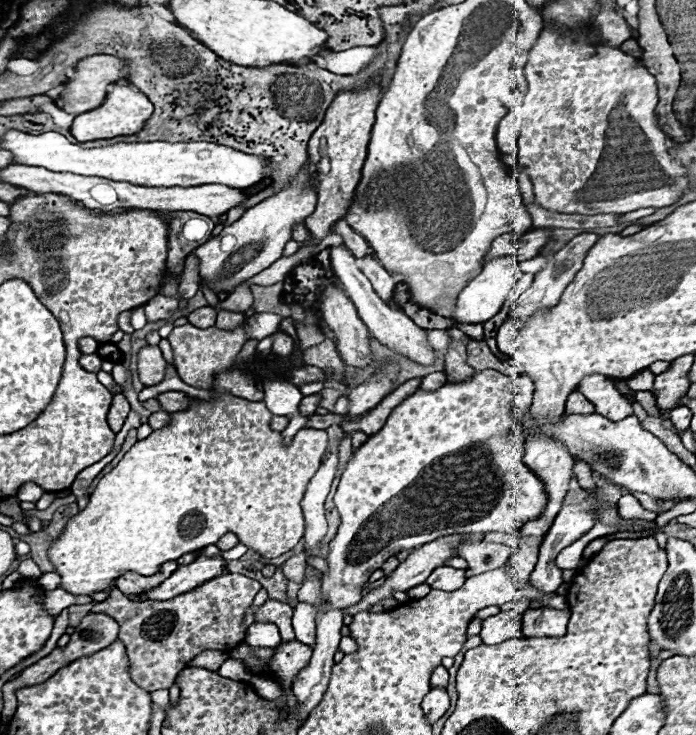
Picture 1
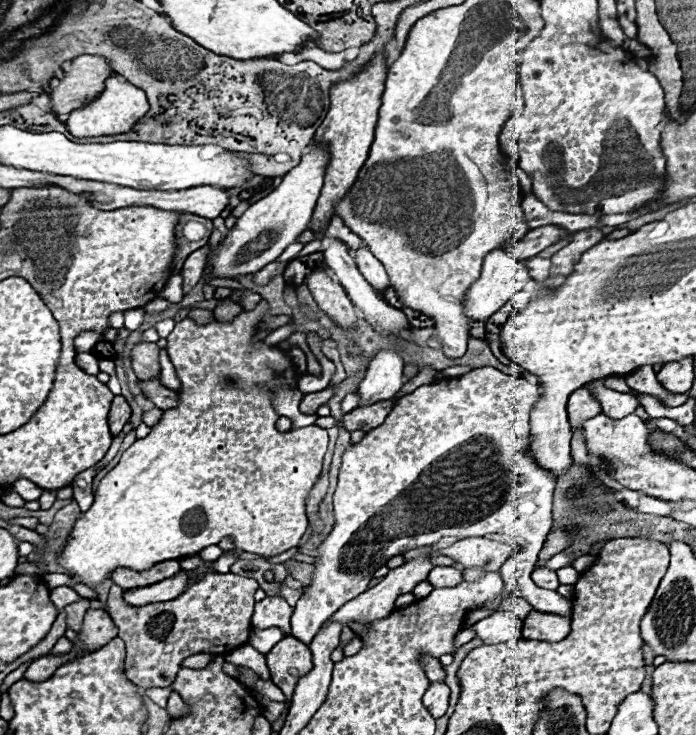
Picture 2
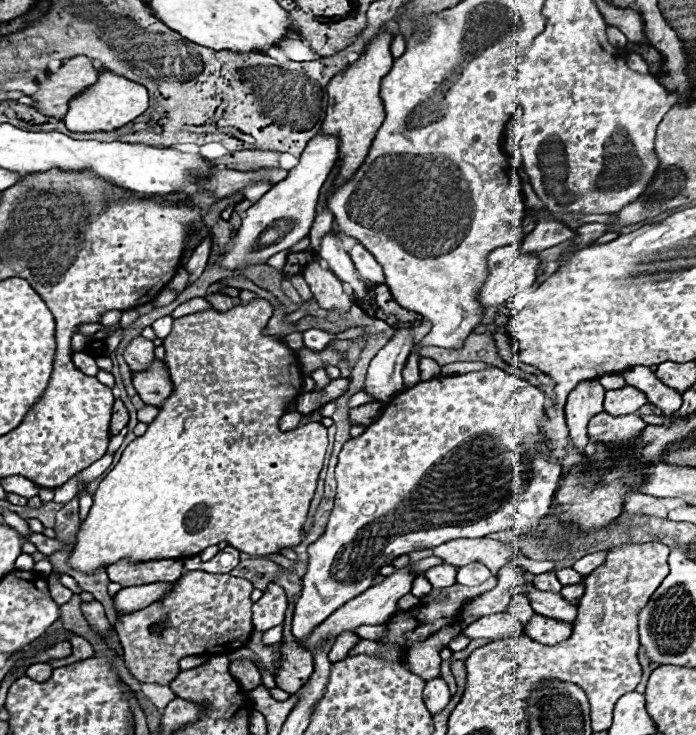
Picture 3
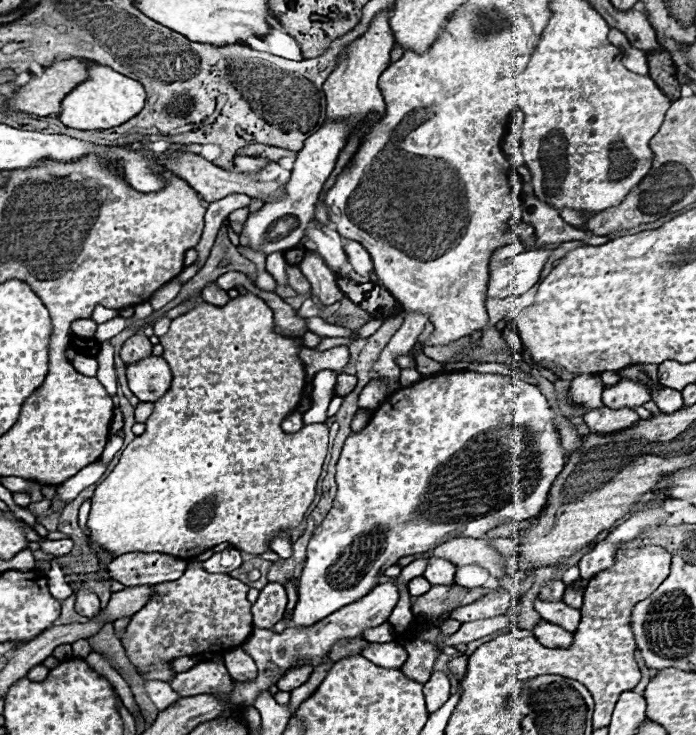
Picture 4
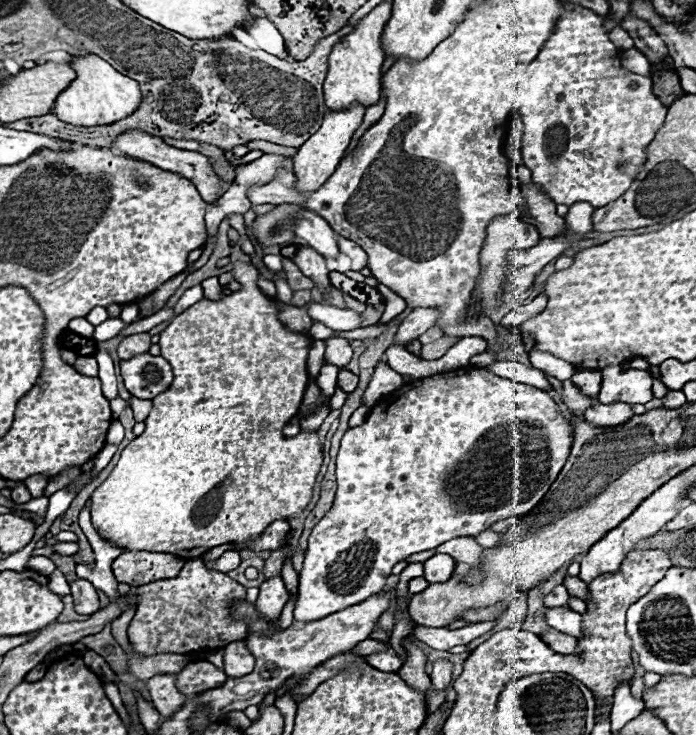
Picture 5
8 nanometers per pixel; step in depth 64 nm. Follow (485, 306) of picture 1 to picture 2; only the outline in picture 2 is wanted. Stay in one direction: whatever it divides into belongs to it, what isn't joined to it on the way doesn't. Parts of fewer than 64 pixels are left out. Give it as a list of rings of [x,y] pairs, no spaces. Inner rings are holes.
[[[492,250],[490,254],[486,254],[484,258],[484,266],[482,266],[482,276],[478,278],[478,282],[472,284],[470,292],[466,294],[466,314],[472,320],[486,320],[490,318],[496,310],[500,310],[518,290],[524,288],[526,282],[530,282],[530,274],[528,274],[528,266],[526,260],[512,260],[508,254],[500,252],[500,250]]]

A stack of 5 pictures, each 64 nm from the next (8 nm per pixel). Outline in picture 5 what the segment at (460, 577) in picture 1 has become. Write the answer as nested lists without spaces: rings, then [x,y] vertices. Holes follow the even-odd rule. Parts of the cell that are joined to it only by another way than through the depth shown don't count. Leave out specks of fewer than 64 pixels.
[[[434,554],[424,562],[424,578],[426,582],[446,582],[456,568],[456,562],[446,554]]]

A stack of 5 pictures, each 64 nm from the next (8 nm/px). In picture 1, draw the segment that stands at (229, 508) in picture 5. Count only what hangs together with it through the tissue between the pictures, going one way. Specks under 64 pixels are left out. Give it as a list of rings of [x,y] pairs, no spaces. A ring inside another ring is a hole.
[[[184,324],[184,326],[176,326],[176,328],[170,332],[168,342],[170,342],[170,346],[172,346],[174,364],[176,364],[176,370],[178,370],[180,378],[182,378],[188,386],[194,386],[194,388],[202,388],[202,390],[212,392],[212,394],[214,394],[214,400],[208,402],[208,400],[200,400],[200,398],[190,398],[190,406],[188,406],[186,410],[182,410],[182,412],[172,412],[170,422],[168,422],[164,428],[154,430],[148,438],[136,442],[136,444],[124,454],[124,458],[120,460],[120,464],[118,464],[112,472],[108,472],[108,474],[98,482],[96,490],[90,494],[88,506],[86,506],[82,512],[78,512],[76,516],[70,518],[70,522],[66,524],[62,536],[52,544],[52,548],[50,548],[50,552],[48,552],[50,562],[56,566],[56,572],[62,576],[60,588],[64,588],[64,590],[68,590],[68,592],[72,592],[72,594],[92,594],[92,592],[102,592],[104,588],[108,588],[108,586],[110,586],[120,574],[124,574],[124,572],[138,572],[138,574],[142,574],[142,576],[150,576],[150,574],[154,574],[154,572],[158,570],[158,566],[162,566],[164,562],[178,560],[180,556],[184,556],[184,554],[188,554],[188,552],[196,552],[196,550],[200,550],[200,548],[206,548],[206,546],[210,546],[210,544],[216,544],[226,532],[234,532],[244,546],[248,546],[250,550],[260,552],[260,556],[264,556],[264,558],[276,558],[276,556],[292,550],[292,548],[300,542],[300,538],[304,536],[304,528],[306,528],[300,502],[302,502],[302,496],[304,496],[304,492],[306,492],[306,486],[308,486],[312,474],[314,474],[314,472],[318,470],[318,466],[322,464],[322,456],[326,454],[326,446],[328,446],[328,434],[326,434],[326,430],[300,430],[300,432],[296,432],[296,436],[292,438],[292,442],[290,442],[288,446],[284,446],[284,444],[282,444],[282,434],[270,428],[270,420],[272,420],[274,414],[266,408],[266,404],[264,404],[262,400],[260,400],[260,402],[252,402],[252,400],[246,400],[246,398],[240,398],[240,396],[234,396],[234,394],[228,394],[228,392],[218,392],[218,390],[214,388],[214,378],[216,378],[216,374],[228,372],[228,370],[248,372],[248,374],[252,374],[256,380],[264,380],[264,378],[268,378],[268,376],[276,376],[276,378],[288,380],[288,376],[290,376],[290,374],[288,374],[288,368],[282,368],[282,366],[280,366],[276,360],[272,360],[270,356],[264,356],[264,358],[258,356],[258,358],[254,358],[254,360],[250,360],[250,362],[246,362],[246,364],[244,364],[244,362],[238,362],[238,352],[242,350],[242,346],[244,346],[246,340],[248,340],[248,336],[246,336],[246,330],[244,330],[244,324],[236,326],[234,330],[220,330],[220,328],[216,328],[216,326],[202,330],[202,328],[196,328],[196,326],[192,326],[192,324]]]

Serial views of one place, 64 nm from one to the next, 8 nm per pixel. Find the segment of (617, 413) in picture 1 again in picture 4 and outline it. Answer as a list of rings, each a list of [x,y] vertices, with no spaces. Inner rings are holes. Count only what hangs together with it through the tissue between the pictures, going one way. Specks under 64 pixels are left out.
[[[620,378],[614,386],[604,388],[602,402],[608,408],[622,408],[622,406],[636,408],[636,406],[642,406],[642,404],[650,402],[650,390],[640,380]]]

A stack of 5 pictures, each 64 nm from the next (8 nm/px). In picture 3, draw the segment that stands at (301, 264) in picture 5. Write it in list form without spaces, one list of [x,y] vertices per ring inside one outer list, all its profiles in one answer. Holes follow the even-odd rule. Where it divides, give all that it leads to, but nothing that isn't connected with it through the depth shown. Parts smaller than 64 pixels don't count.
[[[318,260],[308,262],[302,274],[310,284],[310,290],[320,308],[346,312],[352,306],[352,298],[342,290],[342,282],[328,268],[324,268],[322,262]]]

